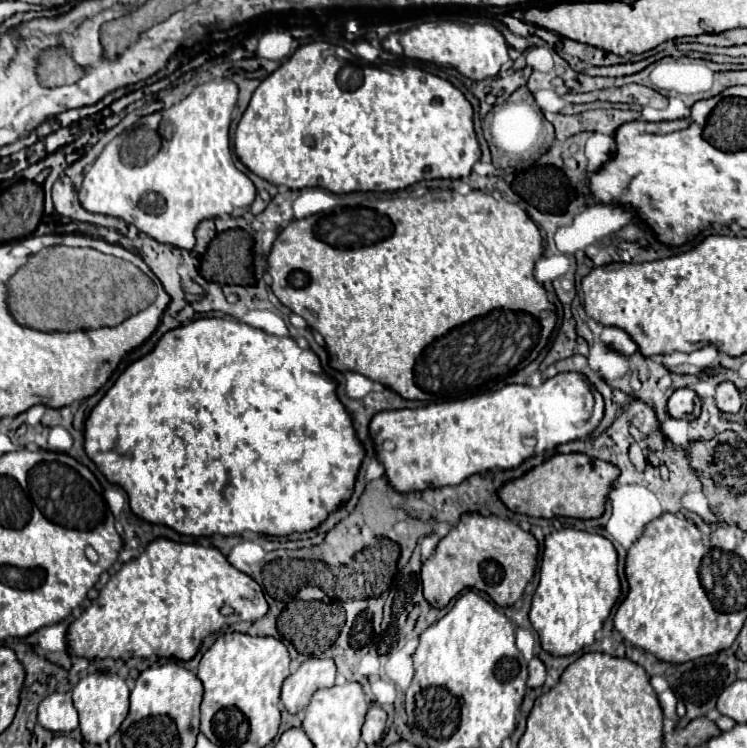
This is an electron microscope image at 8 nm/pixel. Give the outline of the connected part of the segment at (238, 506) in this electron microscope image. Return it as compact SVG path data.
M199 318L185 322L183 326L169 330L157 342L151 354L133 362L89 414L85 424L85 452L109 482L127 492L131 510L139 518L191 536L233 536L241 532L289 536L293 532L309 532L317 528L331 512L351 500L355 478L365 458L365 446L357 440L353 420L343 402L337 398L337 382L325 374L319 356L313 350L299 348L293 338L273 336L233 318Z

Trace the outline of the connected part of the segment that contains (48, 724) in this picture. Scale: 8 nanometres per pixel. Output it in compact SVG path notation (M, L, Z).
M71 692L49 694L39 704L39 724L51 732L73 732L79 726L79 718L71 702Z

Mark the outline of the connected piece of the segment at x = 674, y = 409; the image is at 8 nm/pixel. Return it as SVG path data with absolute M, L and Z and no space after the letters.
M679 388L671 394L667 402L667 414L671 418L681 418L681 420L695 420L701 412L701 400L697 394L689 388Z

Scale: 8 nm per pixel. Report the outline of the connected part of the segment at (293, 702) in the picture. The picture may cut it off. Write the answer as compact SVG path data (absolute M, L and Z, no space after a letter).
M307 658L297 672L285 678L281 702L289 714L303 710L319 688L335 684L335 662L331 658Z

